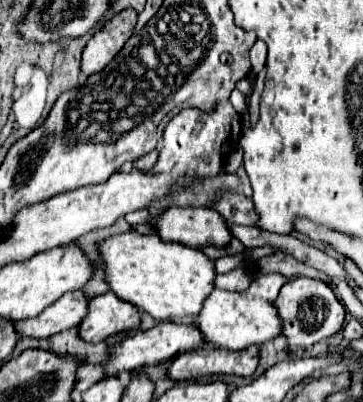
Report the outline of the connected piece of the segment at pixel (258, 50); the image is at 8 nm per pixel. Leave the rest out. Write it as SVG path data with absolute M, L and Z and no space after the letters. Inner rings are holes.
M257 40L251 48L251 64L255 74L265 66L265 58L267 58L267 44L263 40Z

